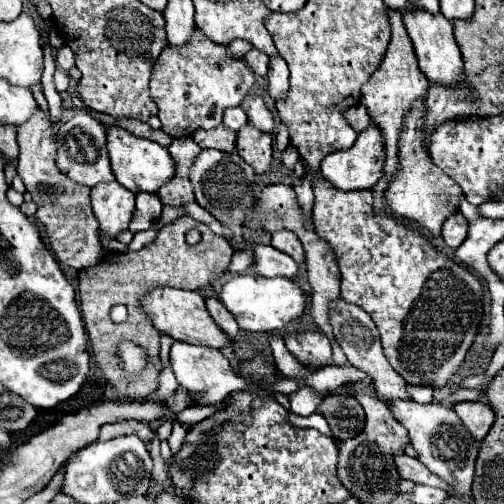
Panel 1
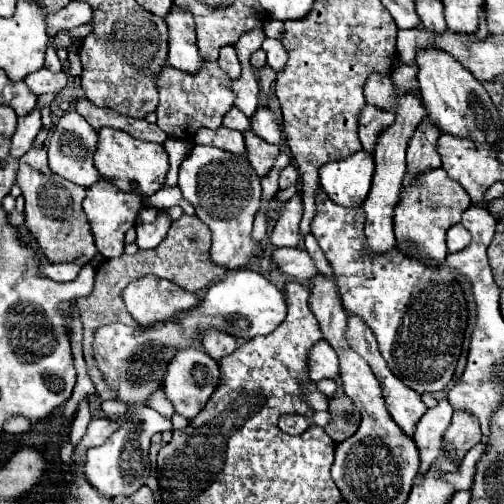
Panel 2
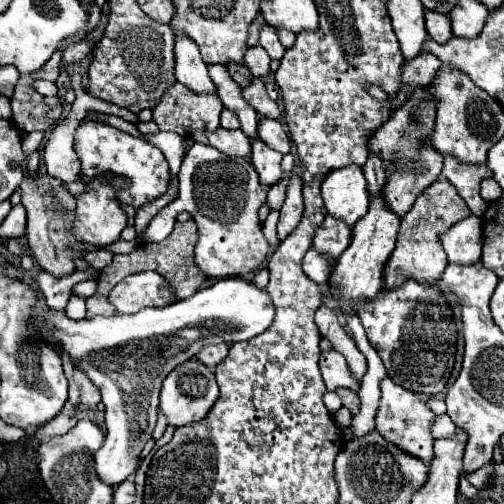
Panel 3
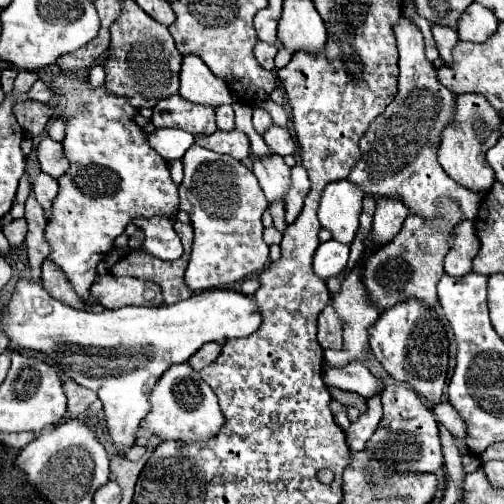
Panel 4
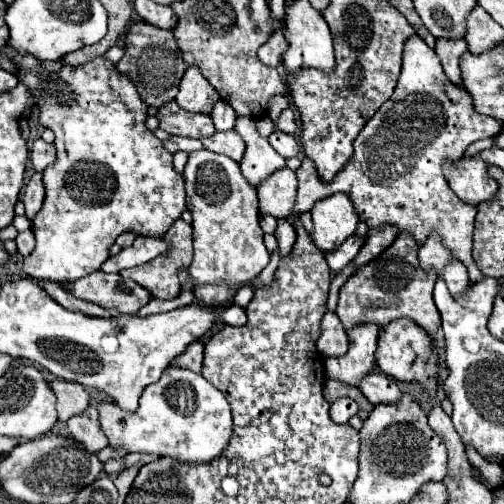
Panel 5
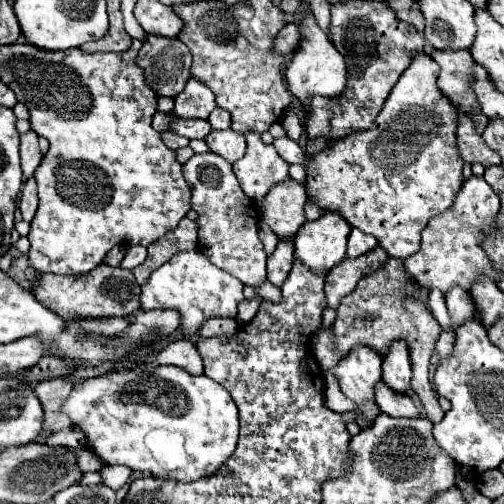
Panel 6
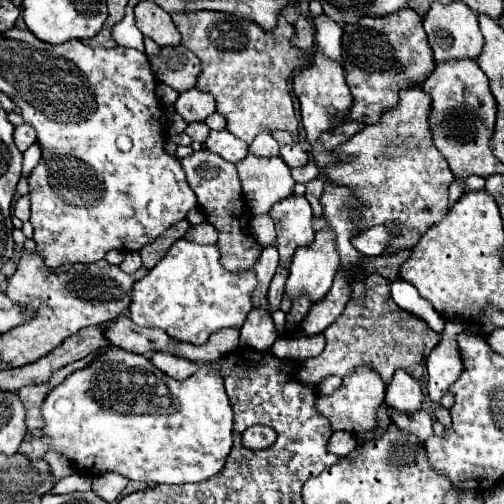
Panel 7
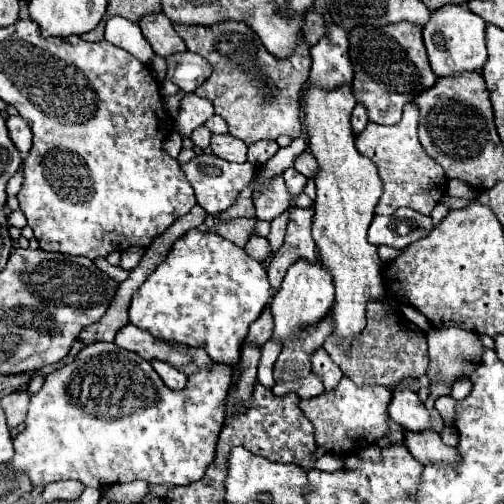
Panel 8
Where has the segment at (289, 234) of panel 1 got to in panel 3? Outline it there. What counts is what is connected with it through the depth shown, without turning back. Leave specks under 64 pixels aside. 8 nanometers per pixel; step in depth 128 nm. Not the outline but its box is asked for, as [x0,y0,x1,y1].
[278,174,302,240]

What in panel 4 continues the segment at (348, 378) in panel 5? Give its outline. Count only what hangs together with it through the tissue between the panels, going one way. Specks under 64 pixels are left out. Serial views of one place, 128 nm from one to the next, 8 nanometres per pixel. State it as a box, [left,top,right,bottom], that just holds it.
[324,266,380,368]

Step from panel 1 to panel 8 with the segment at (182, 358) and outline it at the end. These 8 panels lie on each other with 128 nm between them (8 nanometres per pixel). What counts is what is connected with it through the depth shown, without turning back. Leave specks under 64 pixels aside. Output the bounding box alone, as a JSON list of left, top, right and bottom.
[10,342,230,488]

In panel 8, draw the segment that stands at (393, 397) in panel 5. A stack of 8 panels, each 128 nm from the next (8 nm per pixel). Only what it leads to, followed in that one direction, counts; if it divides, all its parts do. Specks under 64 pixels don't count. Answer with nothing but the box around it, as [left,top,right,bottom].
[404,432,460,466]

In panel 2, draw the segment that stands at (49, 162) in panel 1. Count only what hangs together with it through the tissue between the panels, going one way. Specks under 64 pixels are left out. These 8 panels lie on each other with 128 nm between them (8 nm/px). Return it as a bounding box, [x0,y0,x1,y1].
[16,146,98,264]

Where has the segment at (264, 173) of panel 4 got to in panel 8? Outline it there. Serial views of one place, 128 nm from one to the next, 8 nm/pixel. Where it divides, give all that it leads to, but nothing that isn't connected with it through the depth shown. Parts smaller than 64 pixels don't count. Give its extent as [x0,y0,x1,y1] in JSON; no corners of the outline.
[266,206,318,290]

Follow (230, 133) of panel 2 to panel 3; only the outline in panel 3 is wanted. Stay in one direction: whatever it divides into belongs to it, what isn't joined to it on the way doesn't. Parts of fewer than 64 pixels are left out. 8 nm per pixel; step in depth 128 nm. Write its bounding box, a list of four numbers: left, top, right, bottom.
[206,130,250,156]

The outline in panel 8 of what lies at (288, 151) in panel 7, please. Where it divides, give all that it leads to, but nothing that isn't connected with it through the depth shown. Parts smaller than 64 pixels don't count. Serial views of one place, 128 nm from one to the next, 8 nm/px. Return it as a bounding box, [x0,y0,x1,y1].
[294,152,318,178]

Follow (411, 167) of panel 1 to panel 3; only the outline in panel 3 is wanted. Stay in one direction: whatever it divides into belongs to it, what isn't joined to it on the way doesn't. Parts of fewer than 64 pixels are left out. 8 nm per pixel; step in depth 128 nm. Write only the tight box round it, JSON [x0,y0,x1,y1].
[382,180,470,290]

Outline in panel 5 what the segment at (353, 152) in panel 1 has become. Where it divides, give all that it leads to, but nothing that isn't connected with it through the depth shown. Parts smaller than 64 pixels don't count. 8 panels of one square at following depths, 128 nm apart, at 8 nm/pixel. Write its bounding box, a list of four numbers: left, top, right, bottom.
[310,196,358,254]

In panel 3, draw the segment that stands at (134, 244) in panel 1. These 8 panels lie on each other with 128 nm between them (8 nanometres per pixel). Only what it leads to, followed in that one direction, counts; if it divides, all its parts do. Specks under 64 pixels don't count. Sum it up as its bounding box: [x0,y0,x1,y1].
[144,142,268,278]

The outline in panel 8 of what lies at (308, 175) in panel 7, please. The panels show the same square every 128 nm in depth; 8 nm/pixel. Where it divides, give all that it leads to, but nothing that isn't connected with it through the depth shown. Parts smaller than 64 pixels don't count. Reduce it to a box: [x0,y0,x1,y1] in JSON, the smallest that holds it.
[284,170,308,200]

